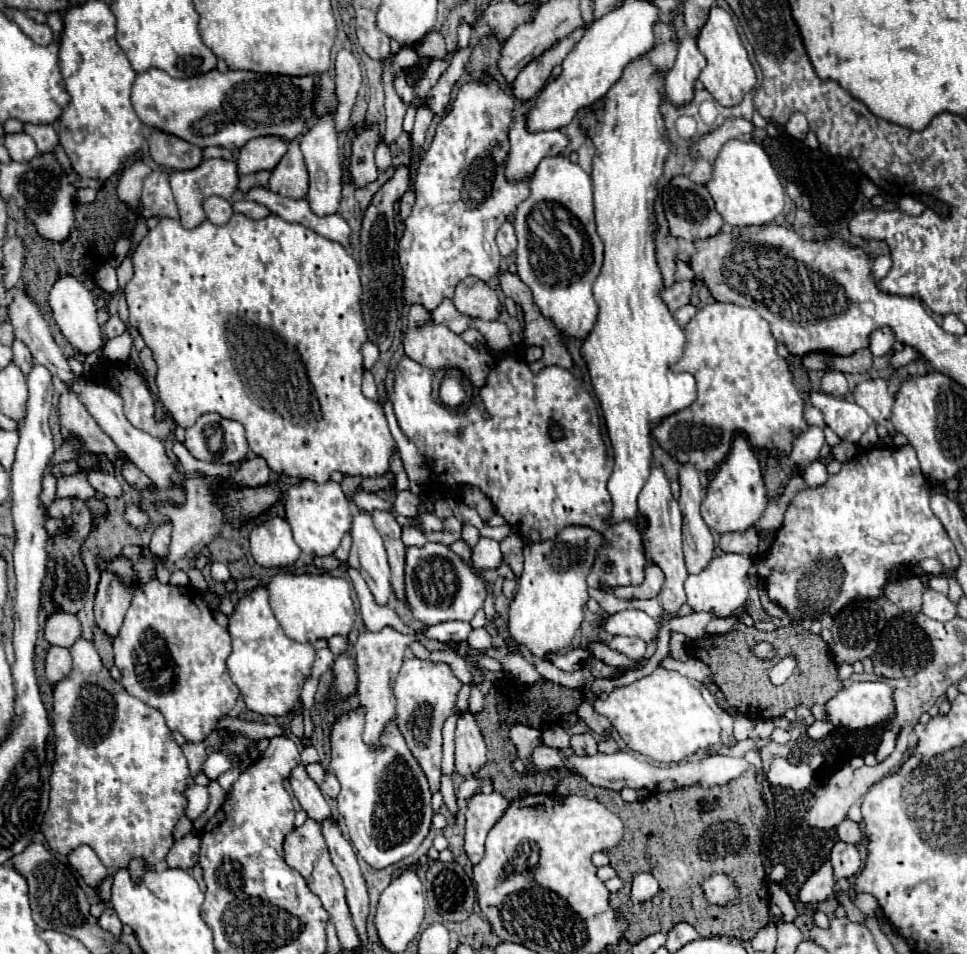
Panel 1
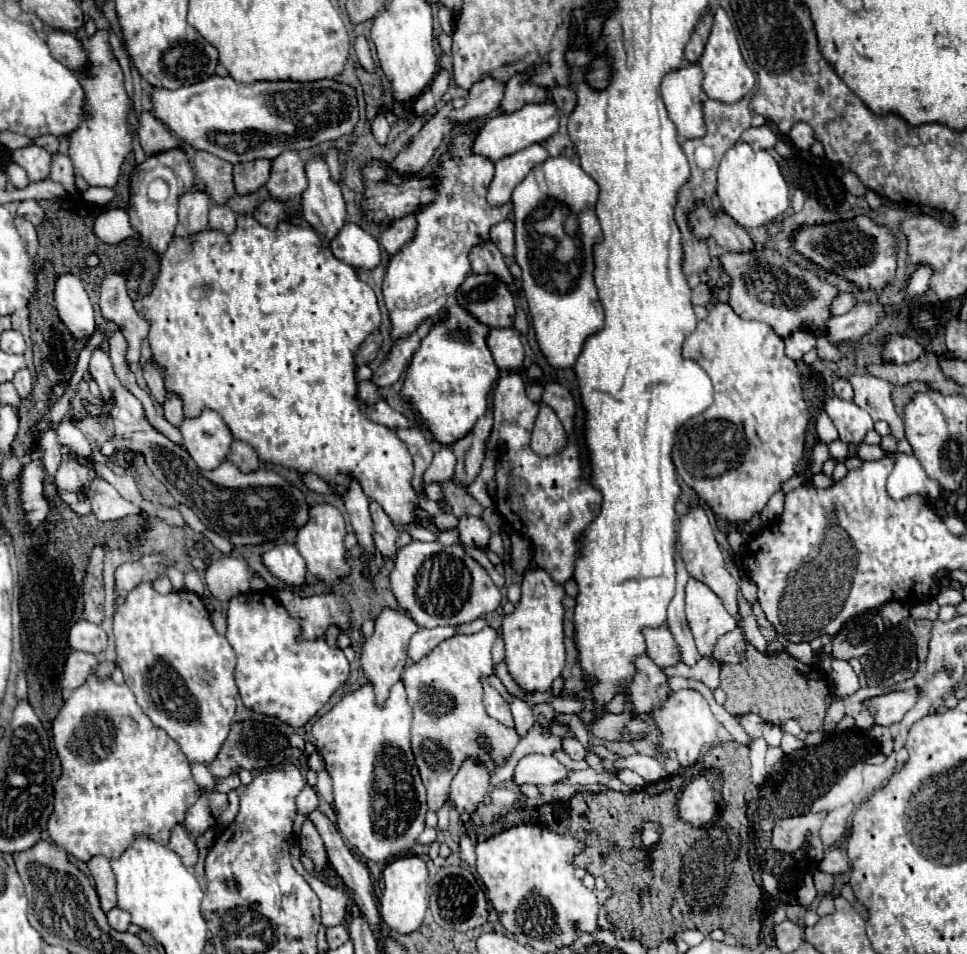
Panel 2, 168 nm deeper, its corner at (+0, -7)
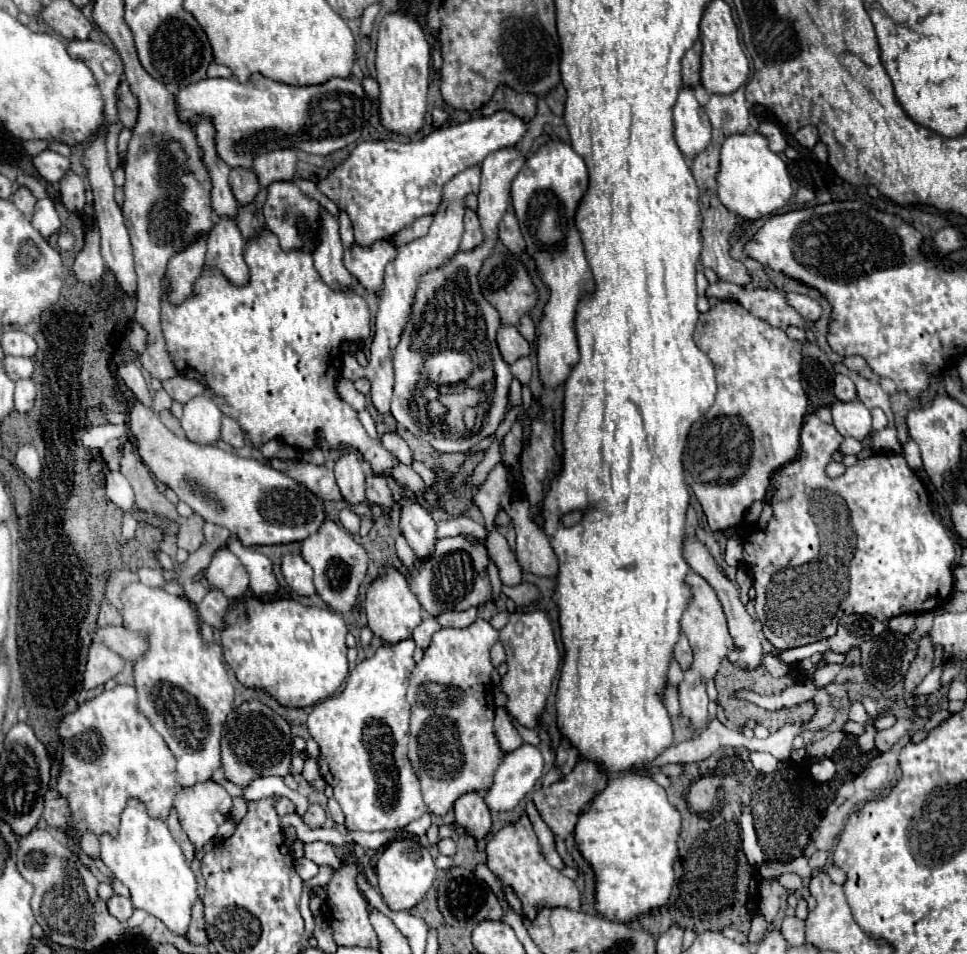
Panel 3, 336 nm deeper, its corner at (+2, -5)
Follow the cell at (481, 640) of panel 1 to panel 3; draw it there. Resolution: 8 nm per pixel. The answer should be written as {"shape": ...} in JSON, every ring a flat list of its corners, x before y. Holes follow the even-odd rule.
{"shape":[[477,619,473,625,469,625,469,629,441,629,433,635,429,647,425,649,425,655,421,659,421,663,415,665,411,677,409,677,409,689,407,689,407,701,411,705,411,737,409,737,409,759,411,759,411,765,421,781,421,791,423,791,423,801,425,805,429,807,429,811,433,815,445,815,455,799,467,791,487,791,491,785,493,785,493,775,497,771,497,767,503,763,505,759,505,751,499,747,499,741,495,737,495,731,493,731,493,719,495,719,495,703,493,703,493,687,491,687,491,671,493,671,493,665,489,661,489,649,497,643,499,639,499,633,485,621,485,619]]}

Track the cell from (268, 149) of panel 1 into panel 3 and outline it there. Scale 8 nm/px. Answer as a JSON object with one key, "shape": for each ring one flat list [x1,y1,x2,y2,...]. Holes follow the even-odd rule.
{"shape":[[243,167,231,169,229,183,231,183,233,195,239,203,251,203,259,191,259,181,257,181,257,175,253,169,243,169]]}

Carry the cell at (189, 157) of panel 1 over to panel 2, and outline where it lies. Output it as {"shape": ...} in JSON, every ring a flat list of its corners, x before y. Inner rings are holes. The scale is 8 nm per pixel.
{"shape":[[143,111,139,117,139,143,147,155,161,153,173,147,183,147,183,143,173,137,169,129,149,111]]}

